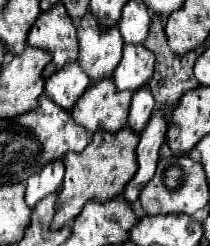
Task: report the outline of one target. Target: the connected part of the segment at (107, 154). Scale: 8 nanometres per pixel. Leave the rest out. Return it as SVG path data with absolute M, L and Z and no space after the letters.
M124 127L118 133L106 133L106 131L96 131L92 135L92 141L86 145L82 153L66 153L64 155L64 165L66 165L66 175L62 183L62 191L58 195L56 203L56 215L52 221L52 229L60 229L62 225L72 223L86 201L98 199L106 201L112 197L118 197L126 183L134 177L136 173L136 145L138 145L138 133L132 131L130 127Z

